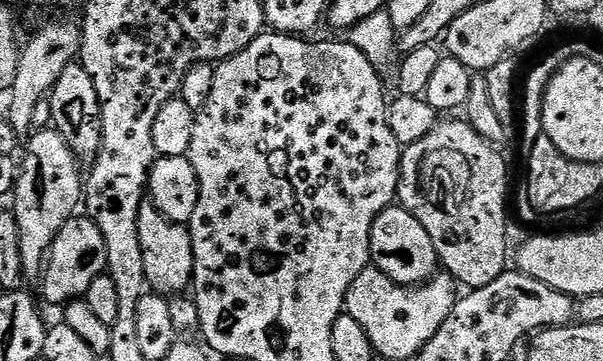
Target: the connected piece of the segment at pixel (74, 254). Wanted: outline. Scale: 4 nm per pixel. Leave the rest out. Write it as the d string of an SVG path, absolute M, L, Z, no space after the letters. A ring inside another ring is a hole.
M74 216L61 230L46 255L44 270L44 298L53 302L57 308L80 300L87 295L94 280L108 268L108 249L106 240L98 228L98 224L87 216Z

